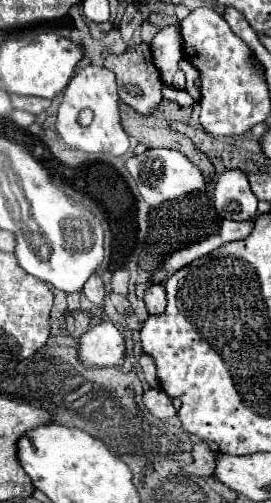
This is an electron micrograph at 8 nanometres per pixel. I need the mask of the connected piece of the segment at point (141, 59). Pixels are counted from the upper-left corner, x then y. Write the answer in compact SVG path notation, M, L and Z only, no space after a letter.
M129 49L123 55L109 55L105 67L117 77L119 97L125 105L141 115L149 115L157 109L161 95L161 77L155 69L149 51Z

